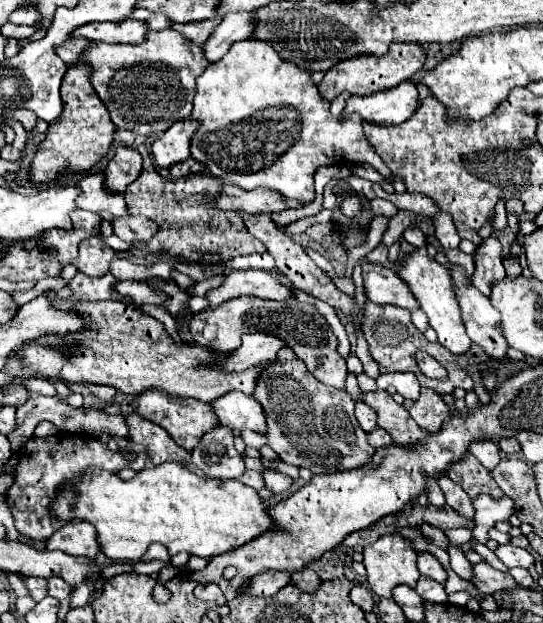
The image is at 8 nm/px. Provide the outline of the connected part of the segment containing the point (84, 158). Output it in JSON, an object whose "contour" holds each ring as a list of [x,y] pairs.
{"contour":[[[76,63],[66,71],[60,87],[64,111],[60,119],[56,119],[56,123],[48,125],[46,139],[38,145],[32,157],[28,171],[30,181],[48,183],[64,173],[84,173],[94,167],[94,163],[98,163],[110,149],[112,133],[116,131],[116,127],[110,121],[104,103],[98,99],[96,91],[90,85],[90,73],[92,67],[88,67],[86,63]]]}

